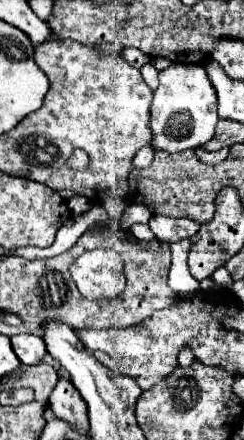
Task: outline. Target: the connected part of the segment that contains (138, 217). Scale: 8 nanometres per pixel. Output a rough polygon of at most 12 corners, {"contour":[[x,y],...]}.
{"contour":[[131,203],[119,225],[149,223],[151,211],[145,203]]}

